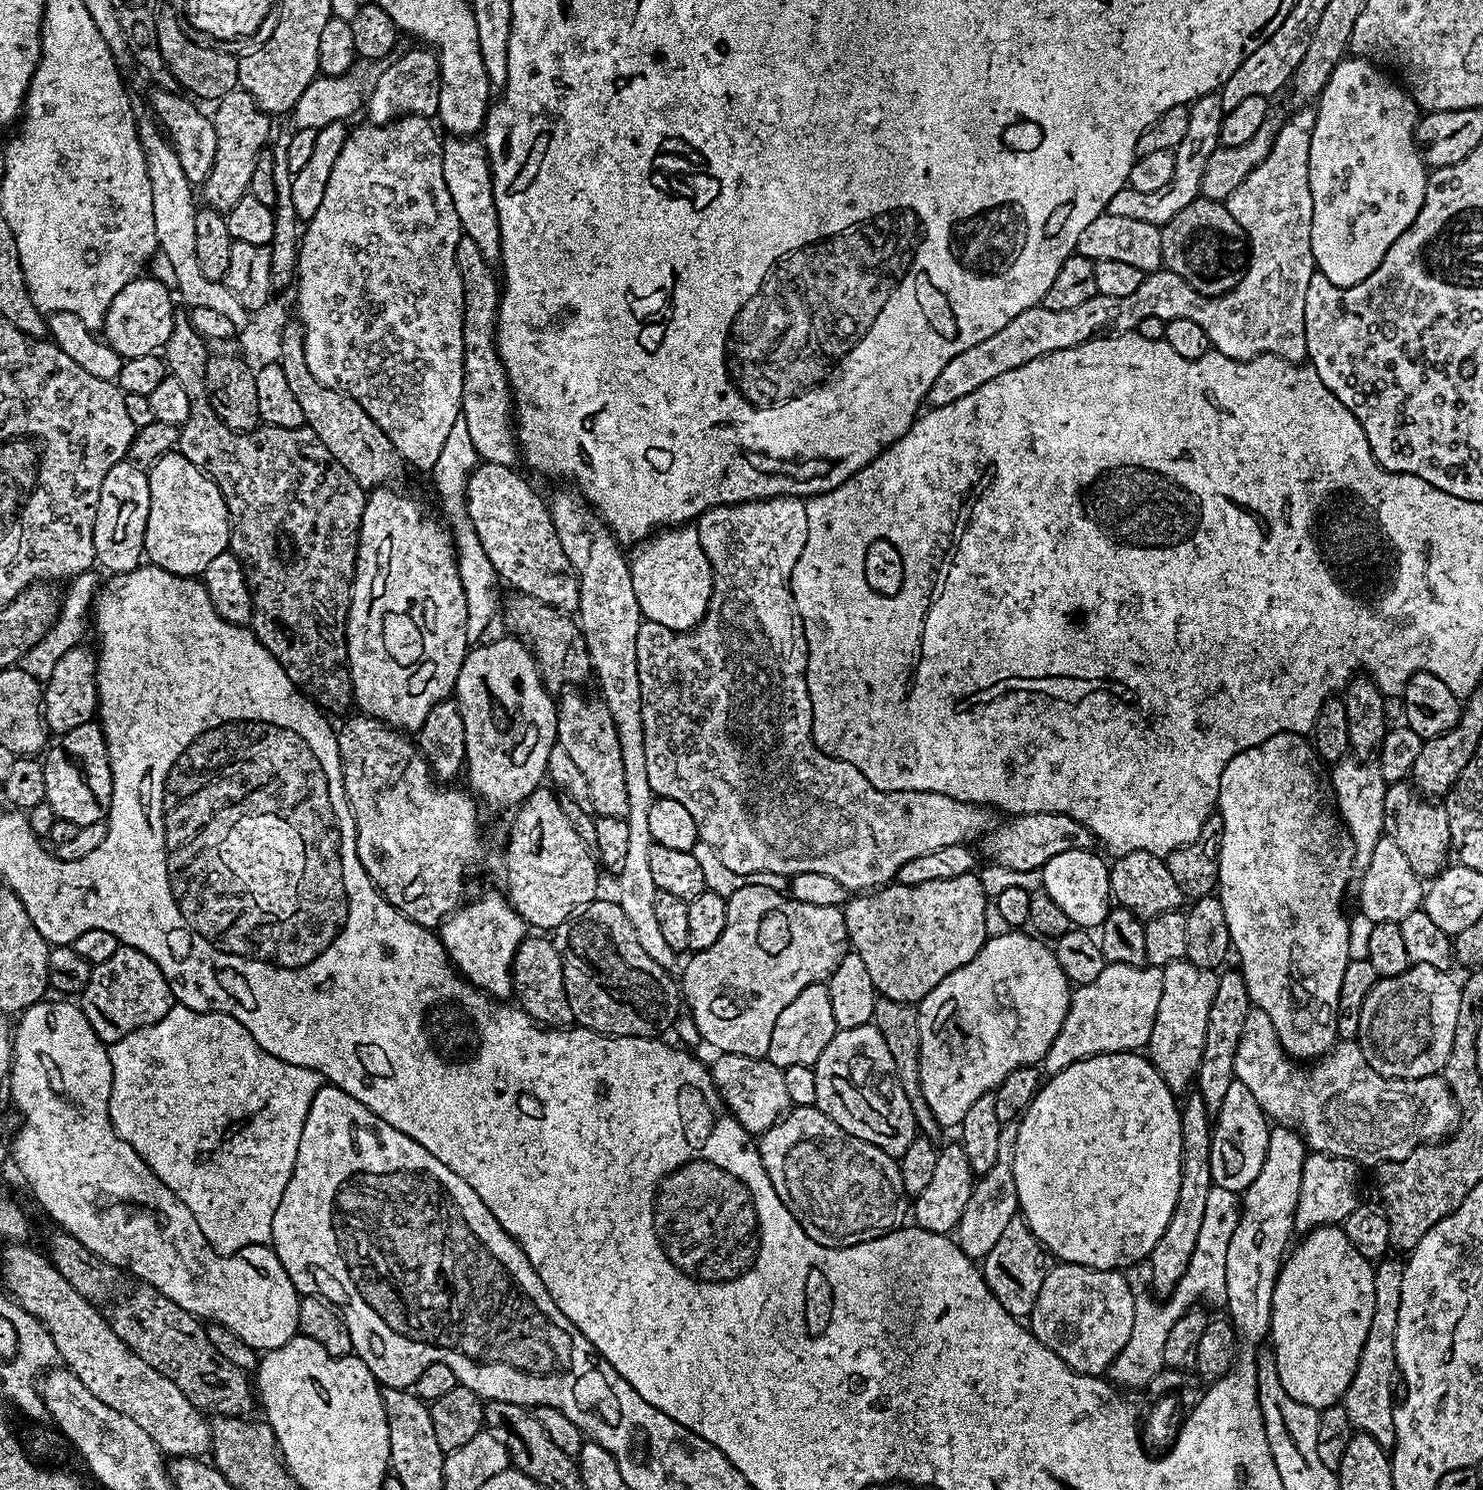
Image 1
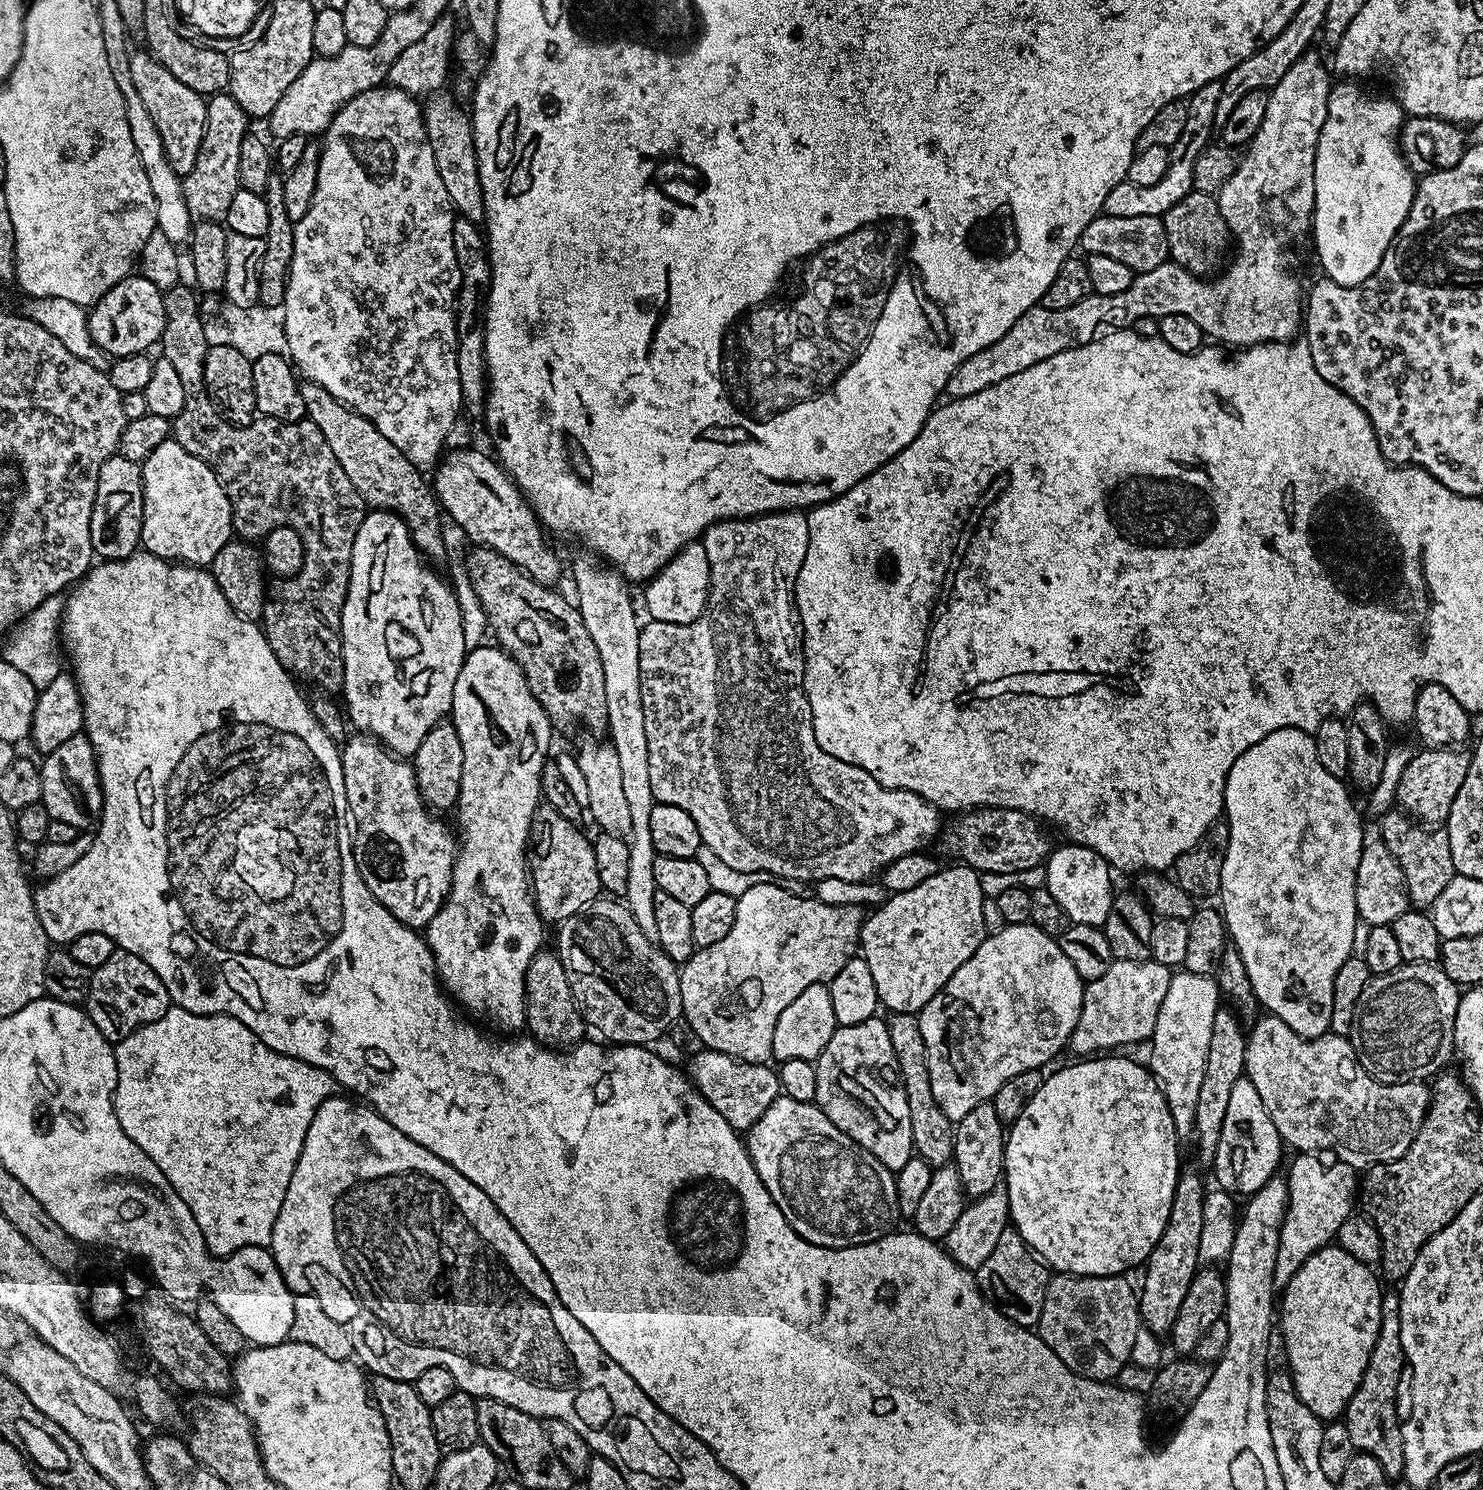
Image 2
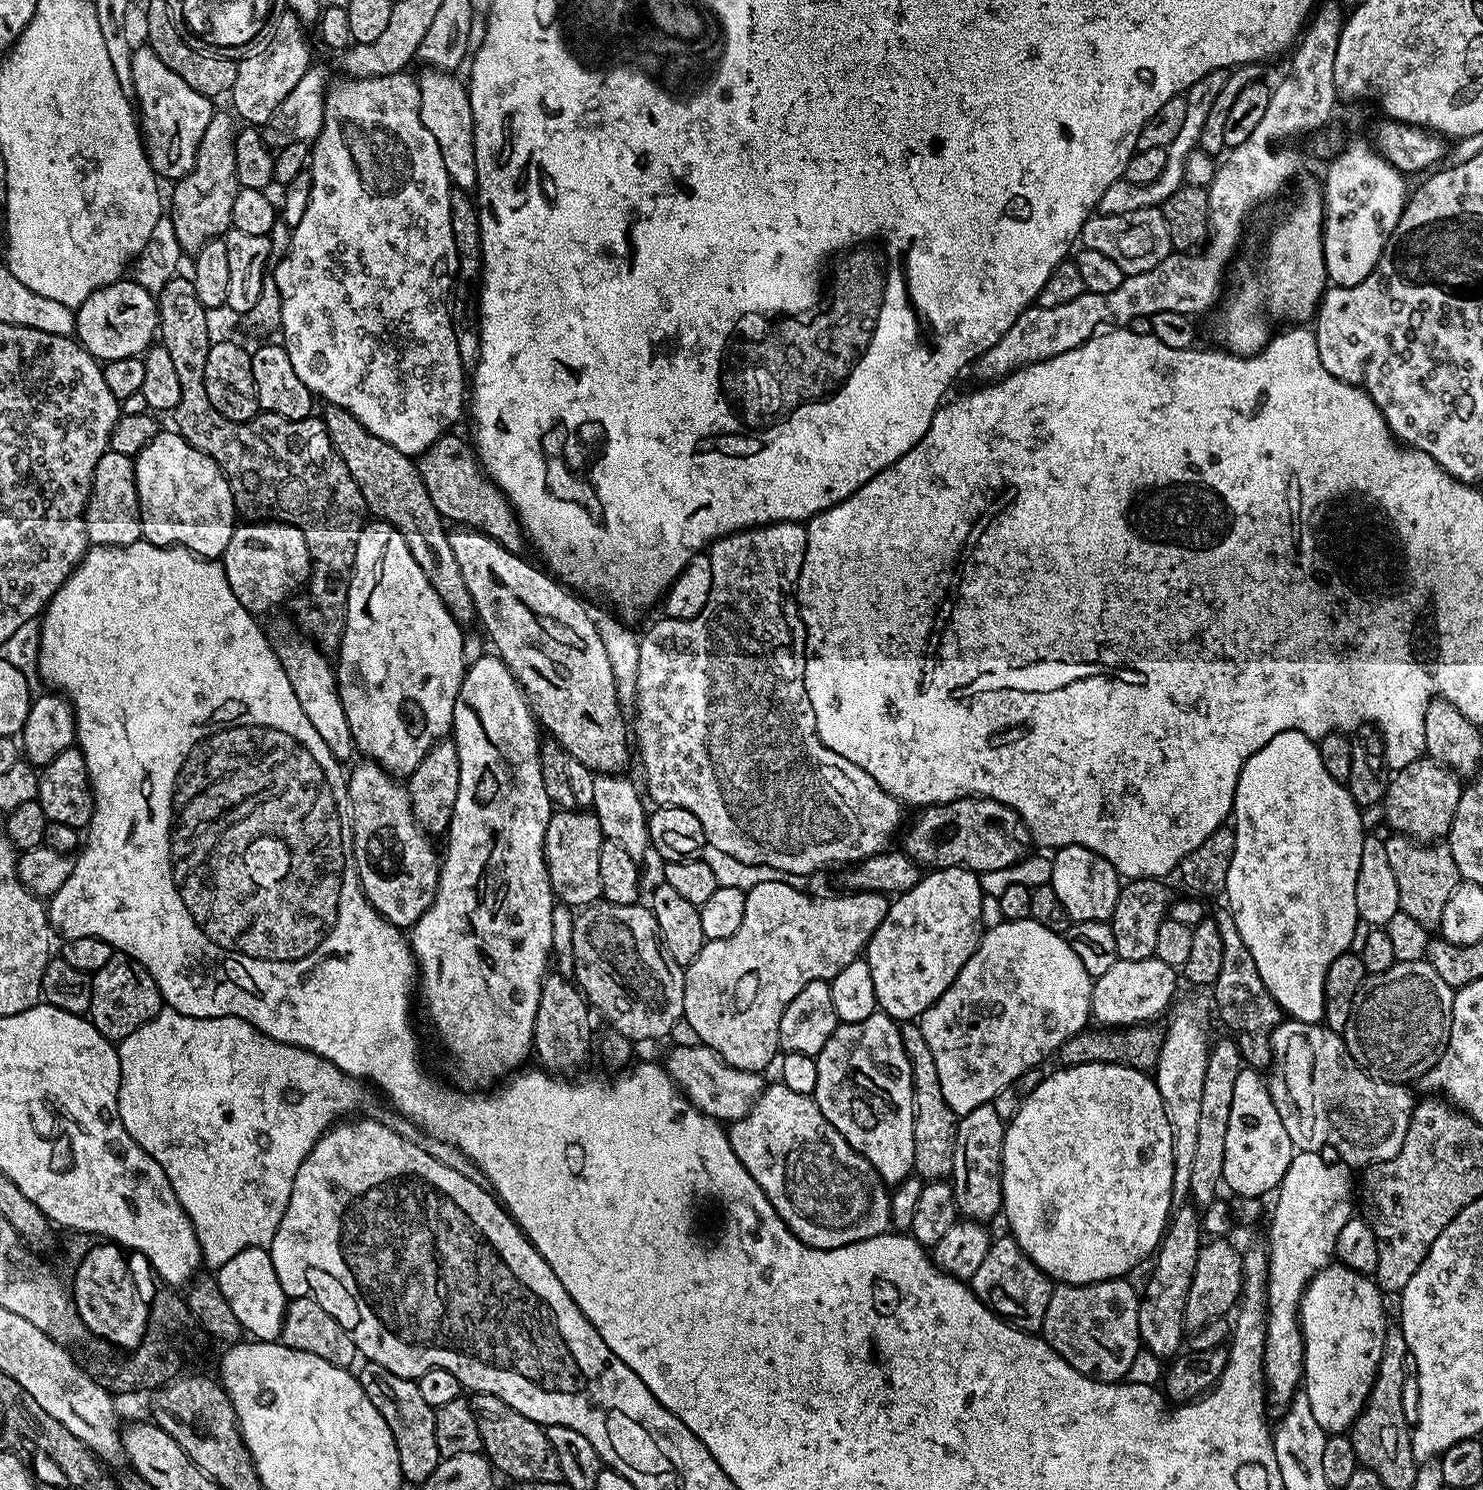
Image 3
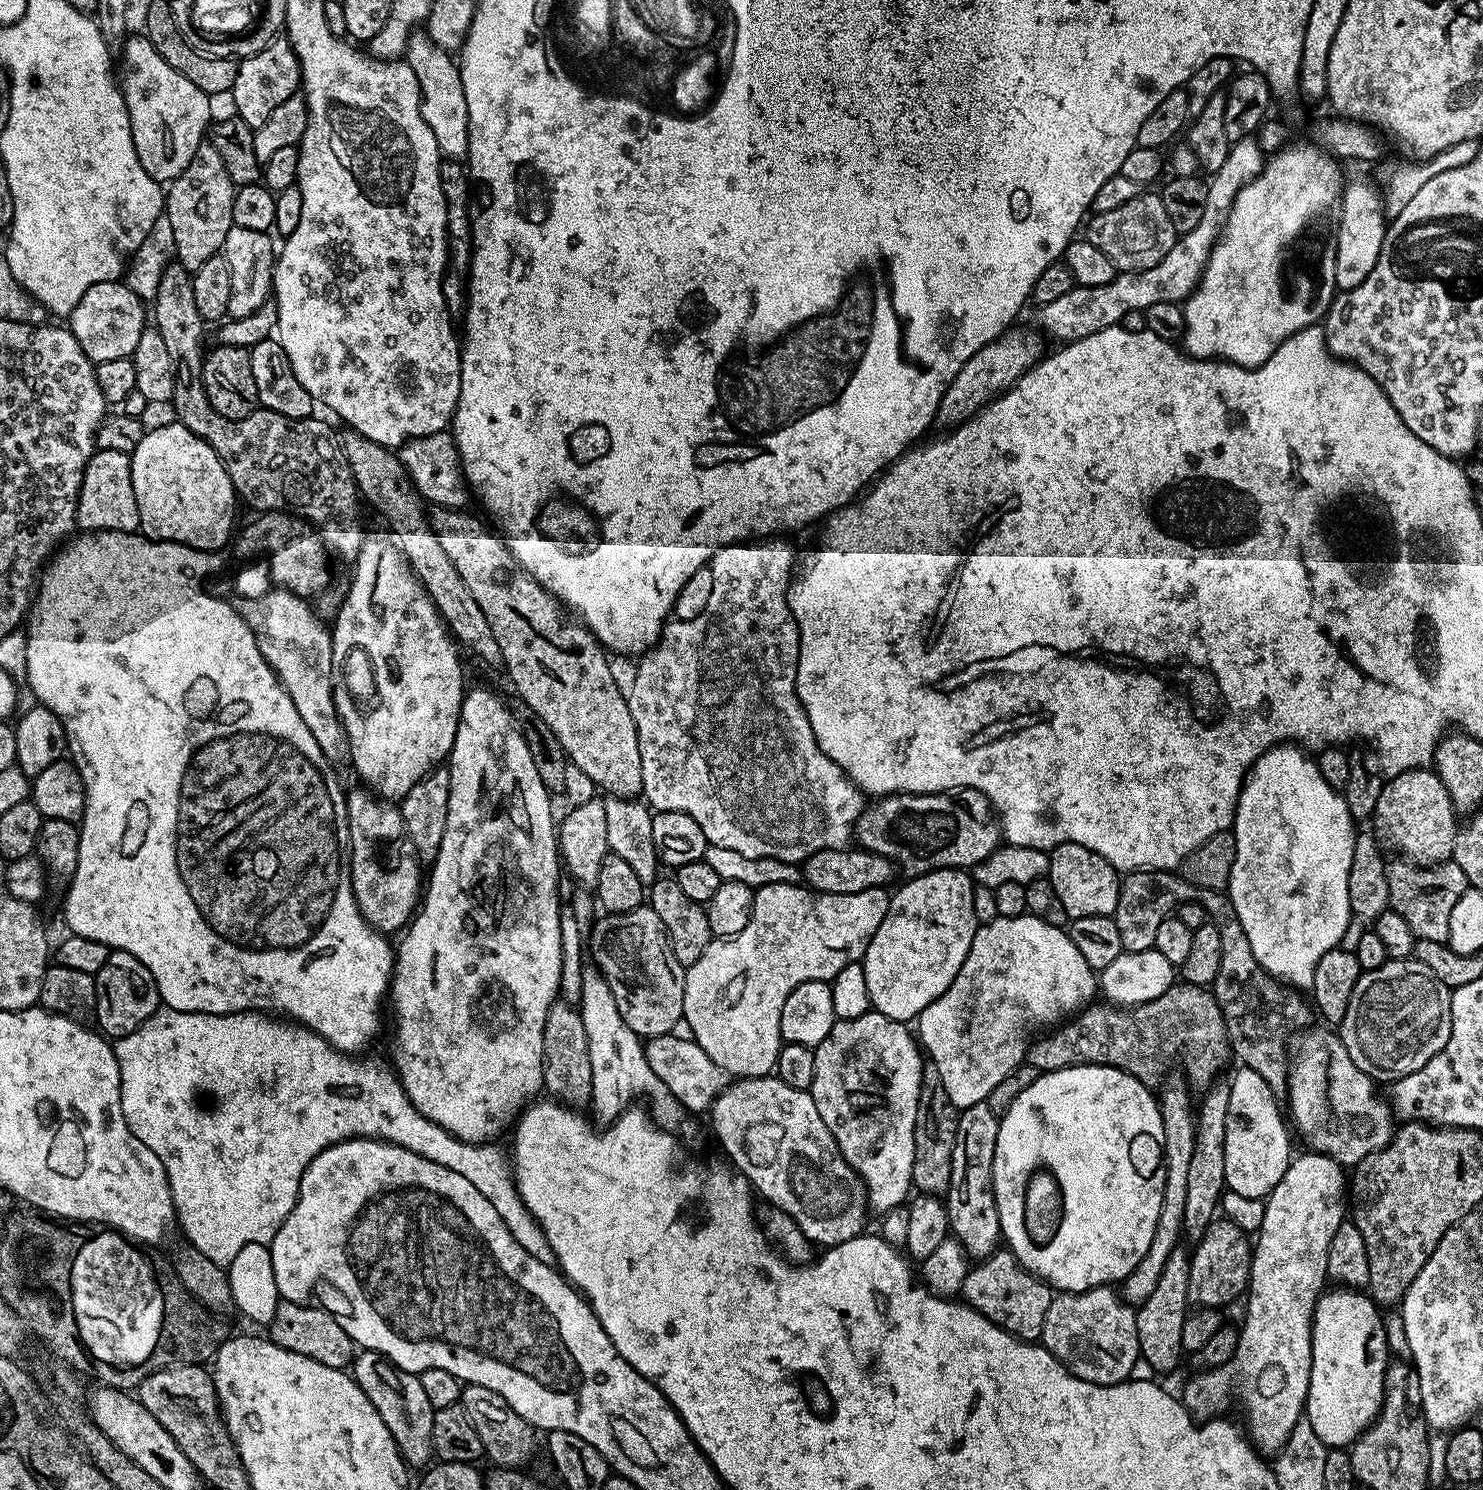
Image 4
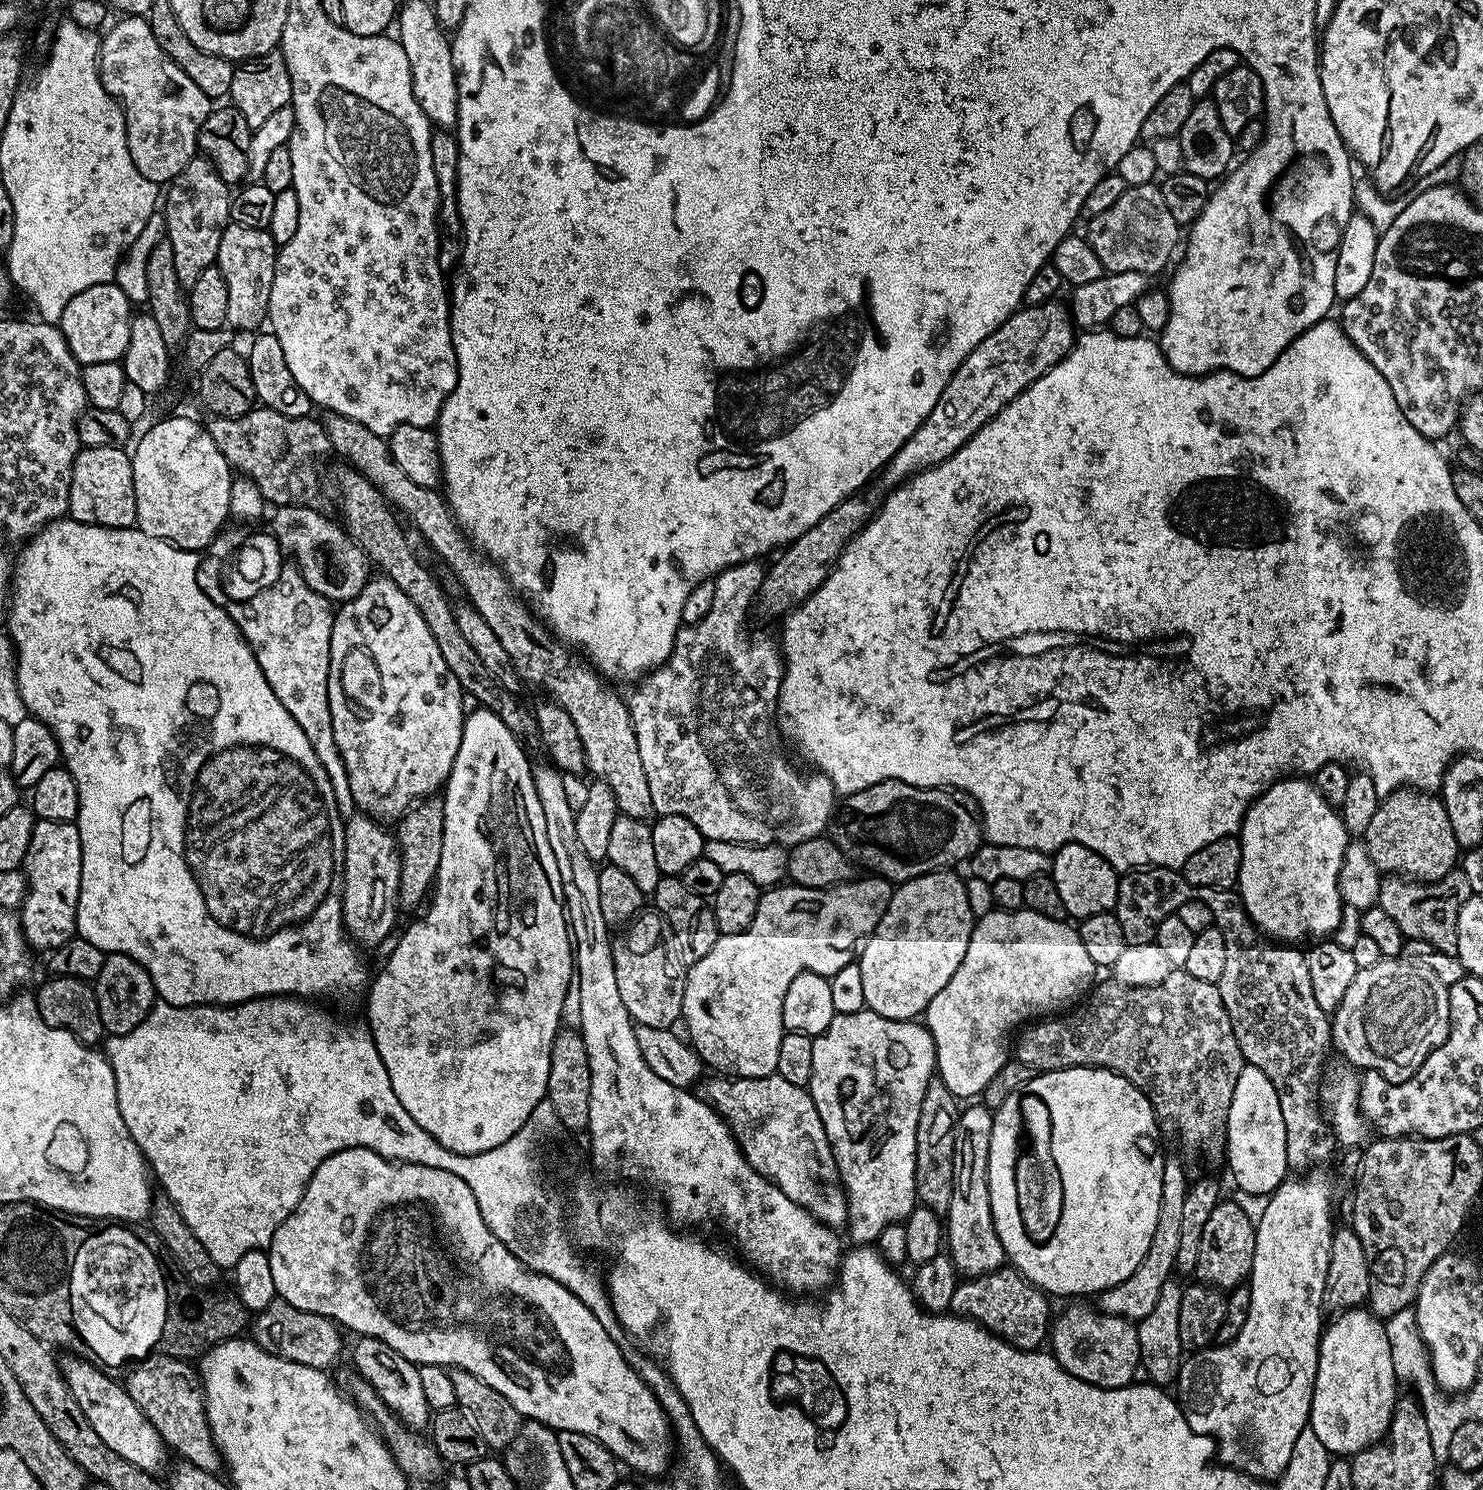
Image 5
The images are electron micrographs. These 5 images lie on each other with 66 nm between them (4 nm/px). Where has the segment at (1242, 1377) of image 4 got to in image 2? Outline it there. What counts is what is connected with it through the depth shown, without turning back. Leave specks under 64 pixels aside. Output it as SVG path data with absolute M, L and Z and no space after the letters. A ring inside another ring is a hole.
M1296 1154L1293 1155L1292 1165L1286 1171L1288 1182L1288 1209L1282 1222L1282 1230L1278 1238L1278 1262L1276 1263L1276 1283L1283 1286L1299 1268L1310 1258L1319 1248L1327 1248L1335 1241L1336 1231L1346 1222L1346 1218L1353 1215L1352 1199L1358 1196L1358 1172L1349 1166L1339 1162L1323 1164L1321 1157L1316 1154Z

